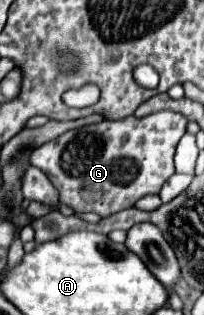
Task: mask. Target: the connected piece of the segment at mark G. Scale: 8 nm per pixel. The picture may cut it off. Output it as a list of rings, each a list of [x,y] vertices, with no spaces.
[[[159,111],[147,117],[125,117],[119,121],[101,121],[95,125],[87,125],[83,129],[73,129],[57,139],[37,147],[31,155],[31,165],[39,167],[51,183],[59,189],[61,201],[75,209],[75,213],[97,213],[101,217],[109,217],[117,211],[133,207],[133,203],[149,193],[159,193],[163,183],[175,173],[173,155],[179,139],[187,131],[187,117],[175,111]]]

